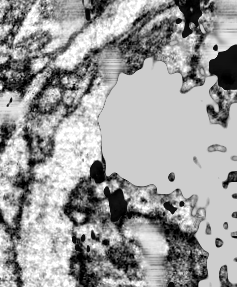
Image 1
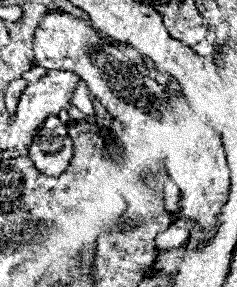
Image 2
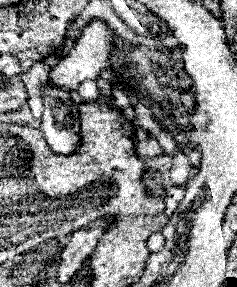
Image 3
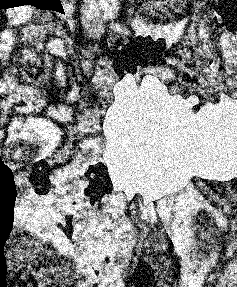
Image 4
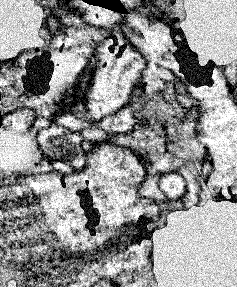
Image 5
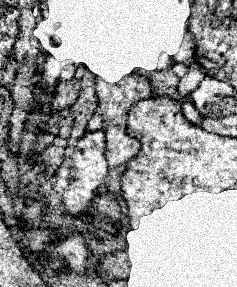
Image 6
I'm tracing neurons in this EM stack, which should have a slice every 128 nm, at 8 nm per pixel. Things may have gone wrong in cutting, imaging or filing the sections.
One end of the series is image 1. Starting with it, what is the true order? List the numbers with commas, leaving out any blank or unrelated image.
1, 2, 3, 5, 6, 4

